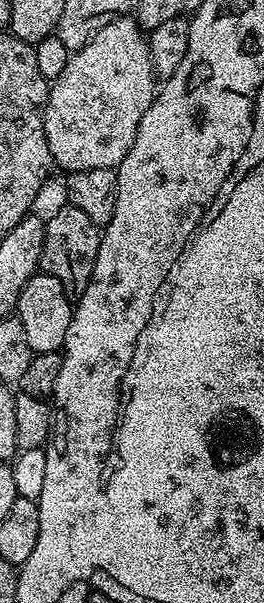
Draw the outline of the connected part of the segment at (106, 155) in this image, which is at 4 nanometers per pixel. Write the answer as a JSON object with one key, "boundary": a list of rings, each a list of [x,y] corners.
{"boundary":[[[132,16],[114,18],[70,56],[67,67],[63,67],[56,81],[52,82],[49,99],[43,110],[45,138],[52,164],[69,173],[92,169],[116,170],[127,151],[131,151],[139,123],[147,107],[151,107],[155,96],[153,81],[153,56],[149,54],[146,34]]]}

